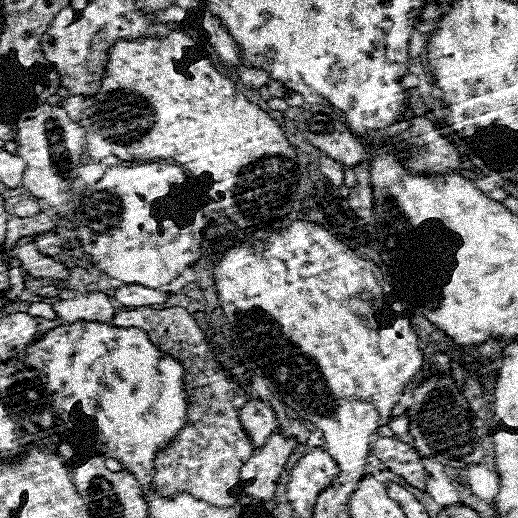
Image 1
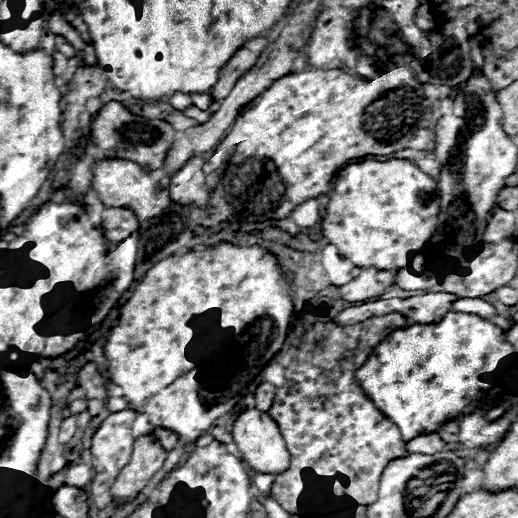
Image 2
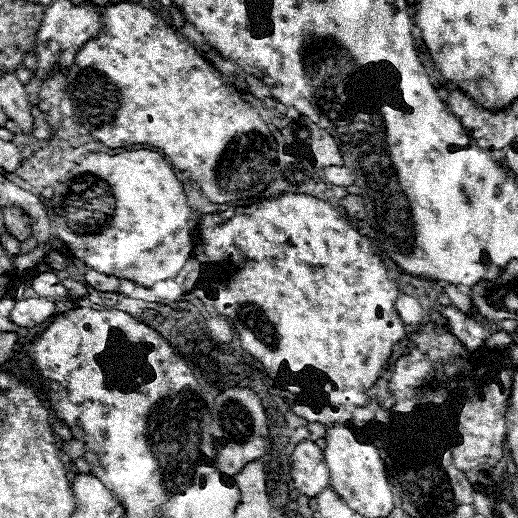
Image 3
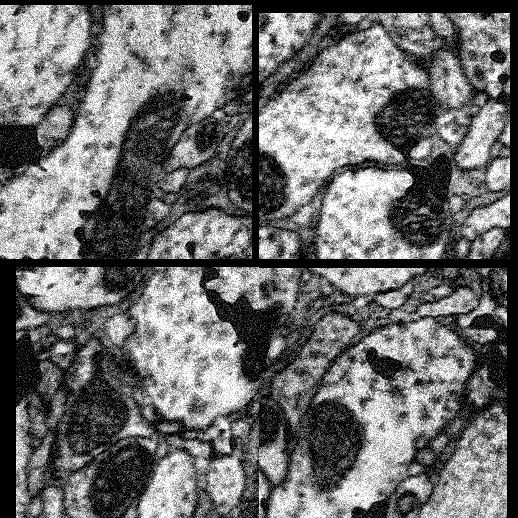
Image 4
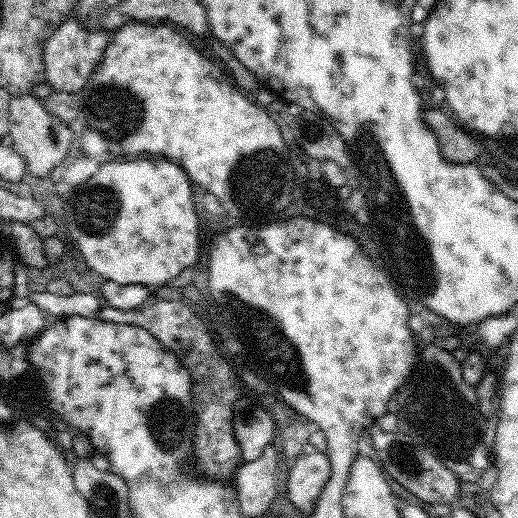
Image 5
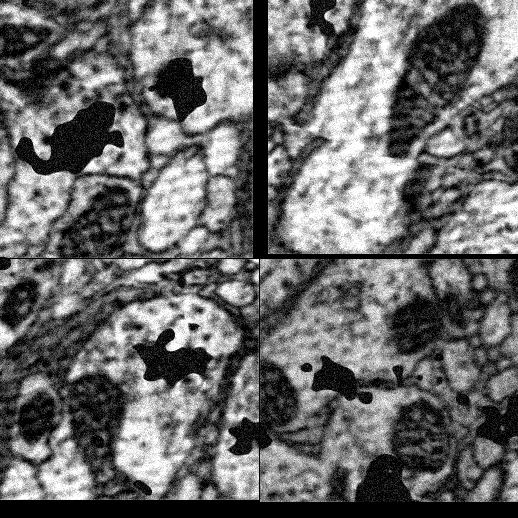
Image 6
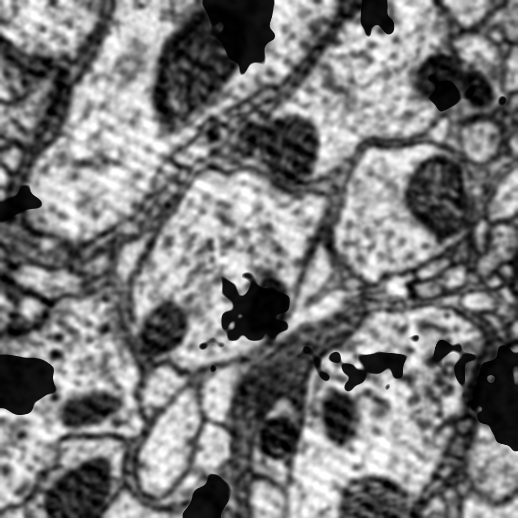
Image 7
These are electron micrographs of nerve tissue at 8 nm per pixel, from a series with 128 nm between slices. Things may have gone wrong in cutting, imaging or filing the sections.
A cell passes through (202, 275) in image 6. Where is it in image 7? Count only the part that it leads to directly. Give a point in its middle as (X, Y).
(428, 290)

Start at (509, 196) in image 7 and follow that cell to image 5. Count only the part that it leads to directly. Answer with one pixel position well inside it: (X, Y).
(29, 247)

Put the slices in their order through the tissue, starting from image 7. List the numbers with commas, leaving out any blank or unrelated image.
7, 6, 3, 4, 5, 1, 2

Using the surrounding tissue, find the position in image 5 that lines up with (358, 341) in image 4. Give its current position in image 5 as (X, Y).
(147, 332)

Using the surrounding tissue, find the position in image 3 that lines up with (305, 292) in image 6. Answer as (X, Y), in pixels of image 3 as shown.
(198, 54)

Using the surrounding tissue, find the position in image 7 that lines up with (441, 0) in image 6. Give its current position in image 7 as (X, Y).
(188, 10)

